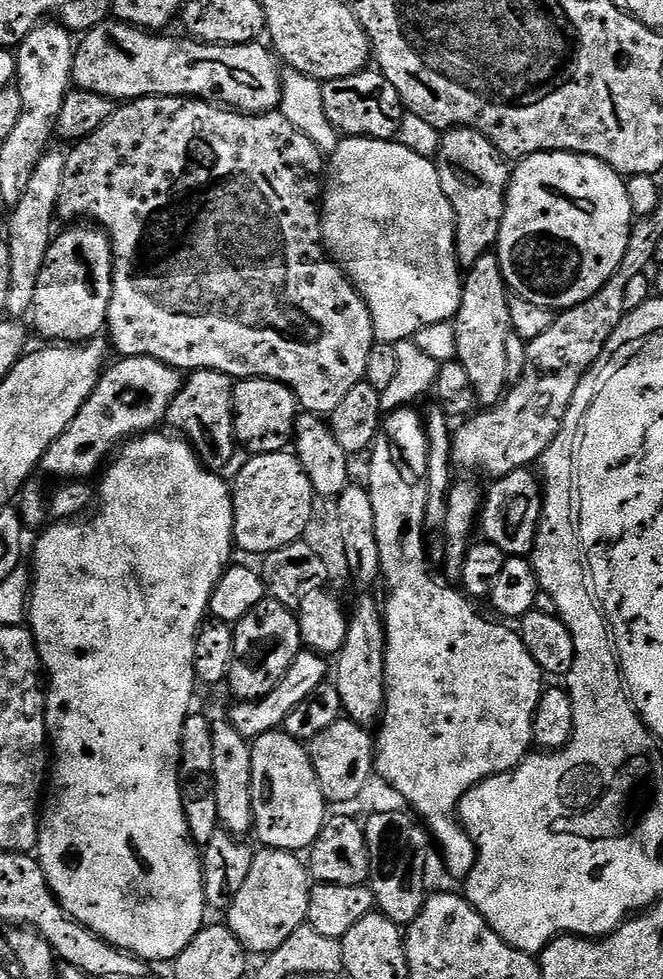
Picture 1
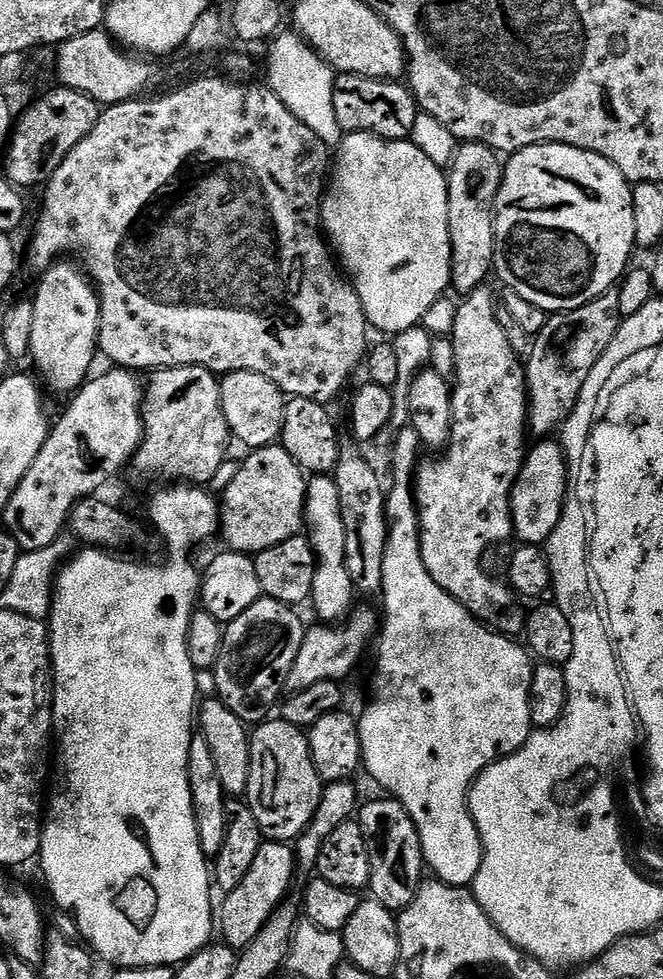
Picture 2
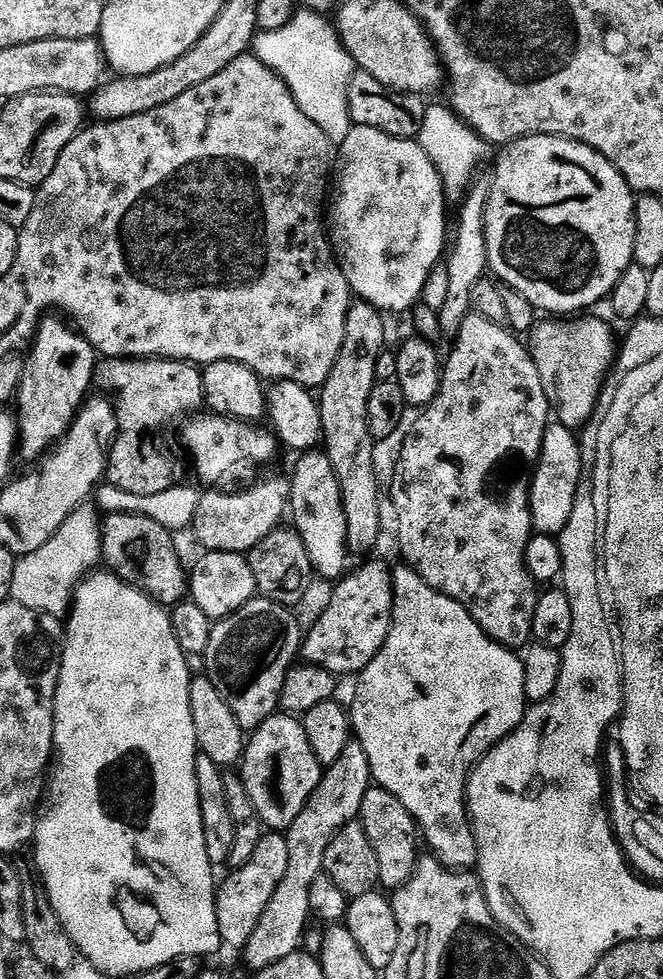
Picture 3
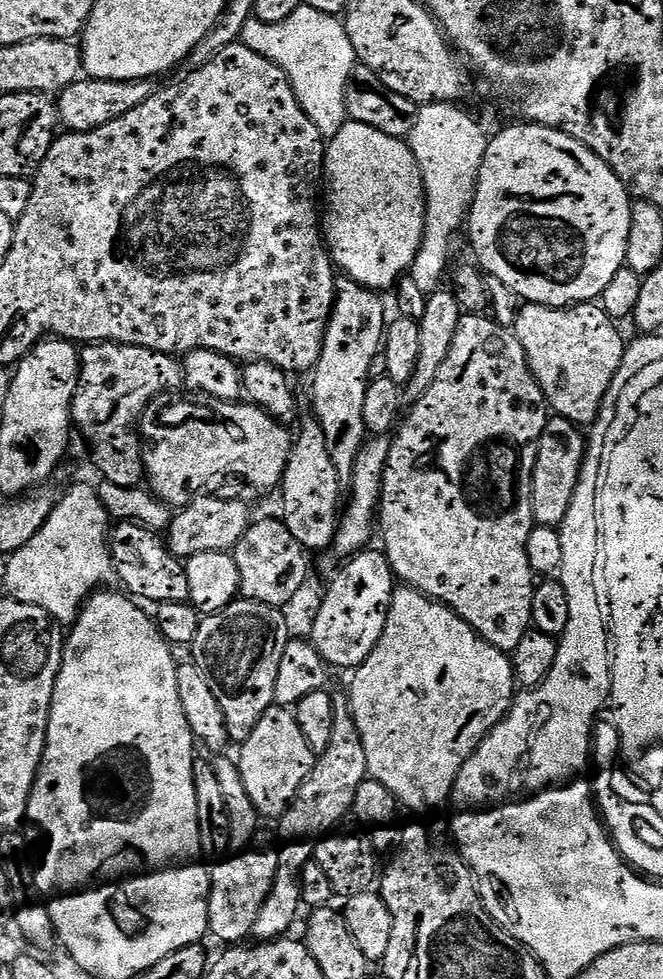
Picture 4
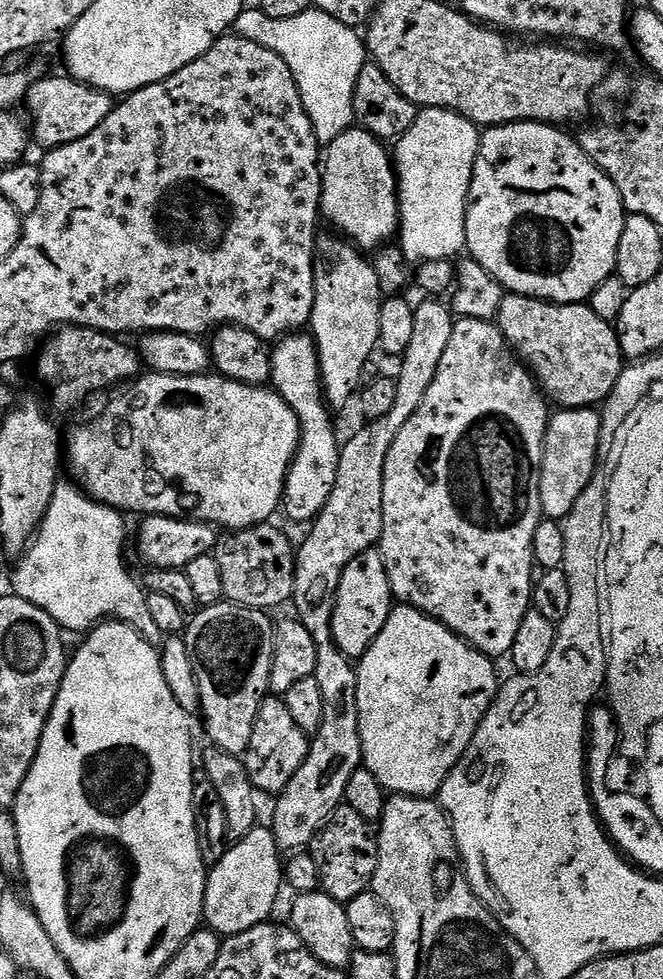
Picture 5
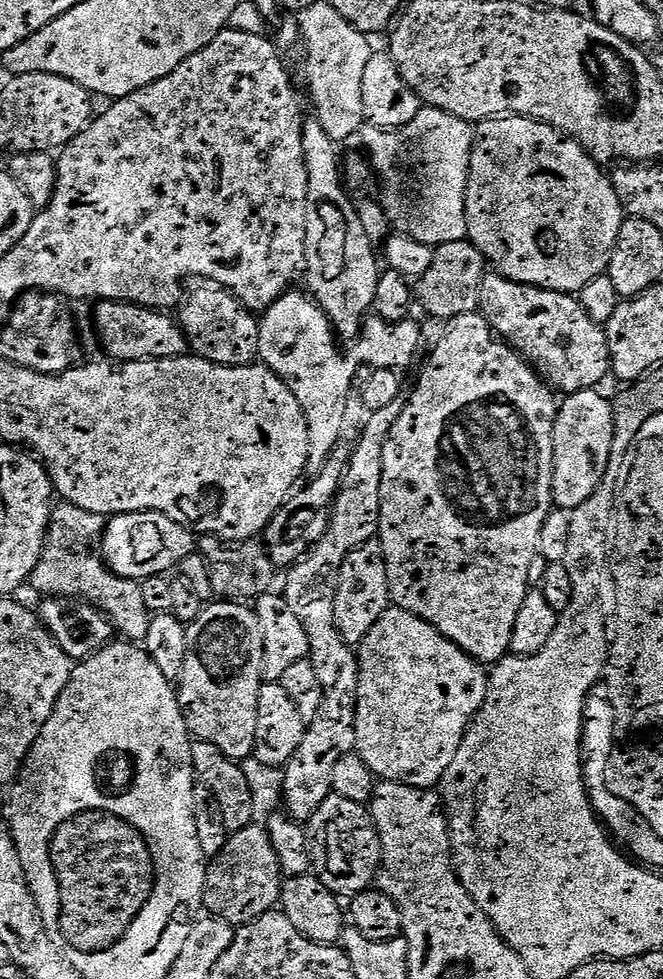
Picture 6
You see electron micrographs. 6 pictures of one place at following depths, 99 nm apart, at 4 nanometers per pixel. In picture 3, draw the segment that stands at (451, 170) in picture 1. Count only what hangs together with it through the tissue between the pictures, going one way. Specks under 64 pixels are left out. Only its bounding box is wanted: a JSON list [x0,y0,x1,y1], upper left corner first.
[438,187,488,338]

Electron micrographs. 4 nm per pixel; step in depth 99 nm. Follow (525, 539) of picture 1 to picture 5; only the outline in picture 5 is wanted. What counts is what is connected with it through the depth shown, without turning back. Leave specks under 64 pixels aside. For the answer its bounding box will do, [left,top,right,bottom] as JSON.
[540,409,603,520]

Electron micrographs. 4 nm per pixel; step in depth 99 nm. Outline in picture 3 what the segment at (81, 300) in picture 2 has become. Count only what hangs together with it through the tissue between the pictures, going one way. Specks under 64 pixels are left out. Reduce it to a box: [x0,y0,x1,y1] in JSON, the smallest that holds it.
[14,319,98,462]

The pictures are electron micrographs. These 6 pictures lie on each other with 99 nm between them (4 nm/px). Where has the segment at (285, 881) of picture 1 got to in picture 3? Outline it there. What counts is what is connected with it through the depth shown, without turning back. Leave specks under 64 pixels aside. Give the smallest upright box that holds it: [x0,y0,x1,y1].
[216,830,287,950]

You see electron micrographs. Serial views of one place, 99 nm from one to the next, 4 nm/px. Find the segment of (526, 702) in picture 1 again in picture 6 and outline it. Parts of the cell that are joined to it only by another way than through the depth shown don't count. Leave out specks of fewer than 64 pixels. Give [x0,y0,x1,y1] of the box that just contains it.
[356,606,489,789]

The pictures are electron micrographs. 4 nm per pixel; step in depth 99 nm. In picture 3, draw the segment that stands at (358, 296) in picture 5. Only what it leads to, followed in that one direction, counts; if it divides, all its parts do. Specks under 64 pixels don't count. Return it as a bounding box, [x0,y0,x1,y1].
[318,302,386,557]

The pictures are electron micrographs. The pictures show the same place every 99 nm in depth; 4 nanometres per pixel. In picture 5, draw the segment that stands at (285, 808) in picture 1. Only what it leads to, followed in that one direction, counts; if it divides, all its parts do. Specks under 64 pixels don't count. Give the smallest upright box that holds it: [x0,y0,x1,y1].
[242,694,310,793]

